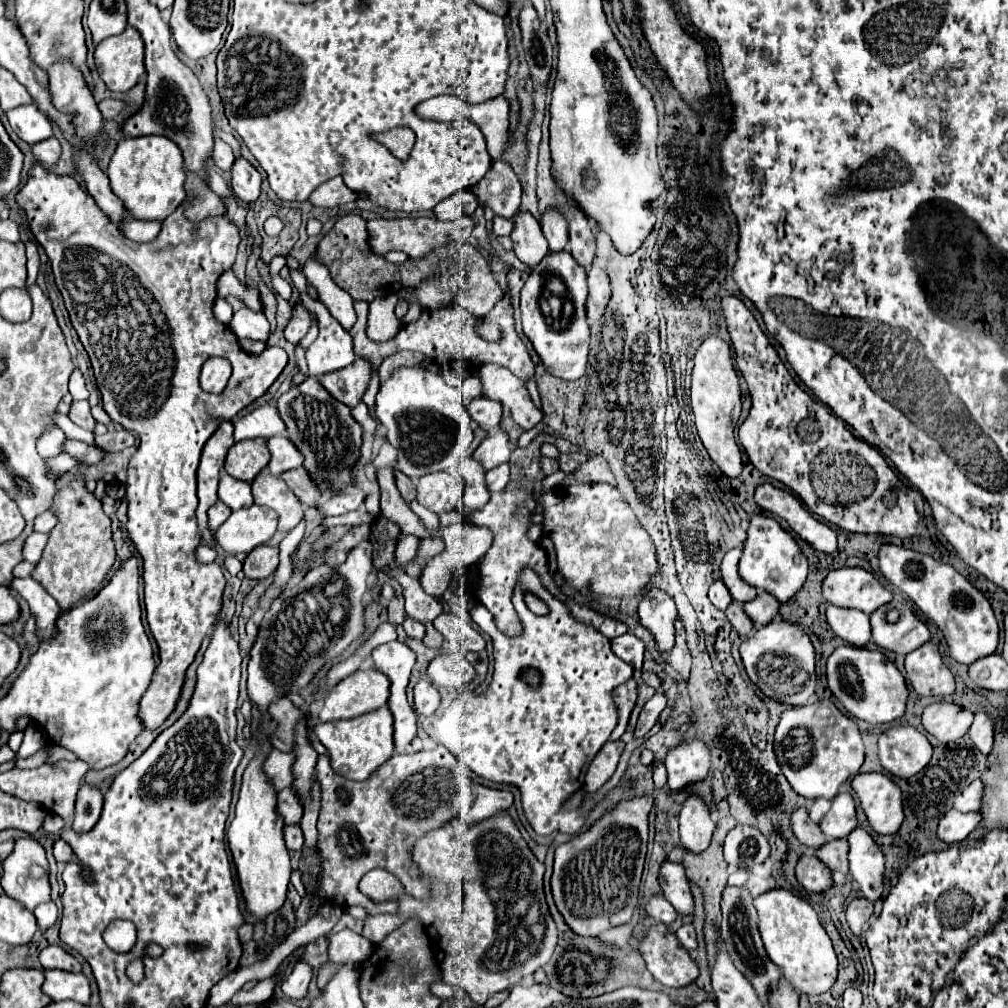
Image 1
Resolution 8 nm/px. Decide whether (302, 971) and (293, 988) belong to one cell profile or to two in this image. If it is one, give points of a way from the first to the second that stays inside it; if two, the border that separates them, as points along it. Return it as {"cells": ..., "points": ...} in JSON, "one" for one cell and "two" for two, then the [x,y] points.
{"cells":"one","points":[[295,980]]}

